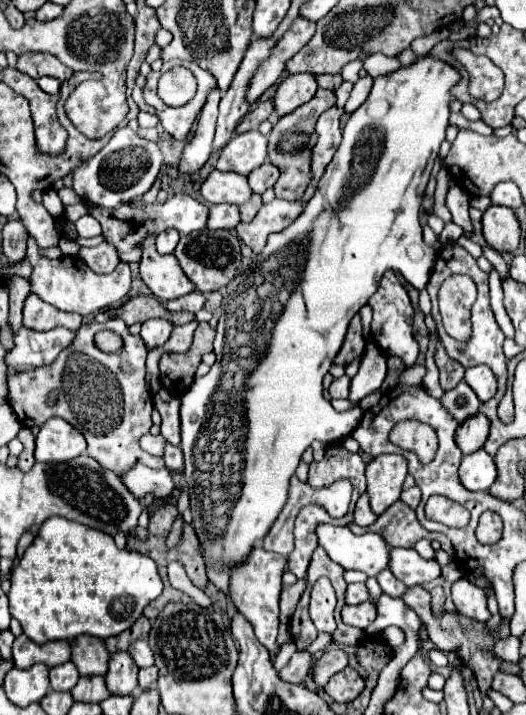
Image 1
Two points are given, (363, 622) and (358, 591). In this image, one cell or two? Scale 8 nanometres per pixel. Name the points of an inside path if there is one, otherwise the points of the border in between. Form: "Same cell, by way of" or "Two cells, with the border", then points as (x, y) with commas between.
Two cells, with the border (346, 604), (351, 606), (360, 605), (360, 603), (364, 603), (364, 601), (370, 600)

